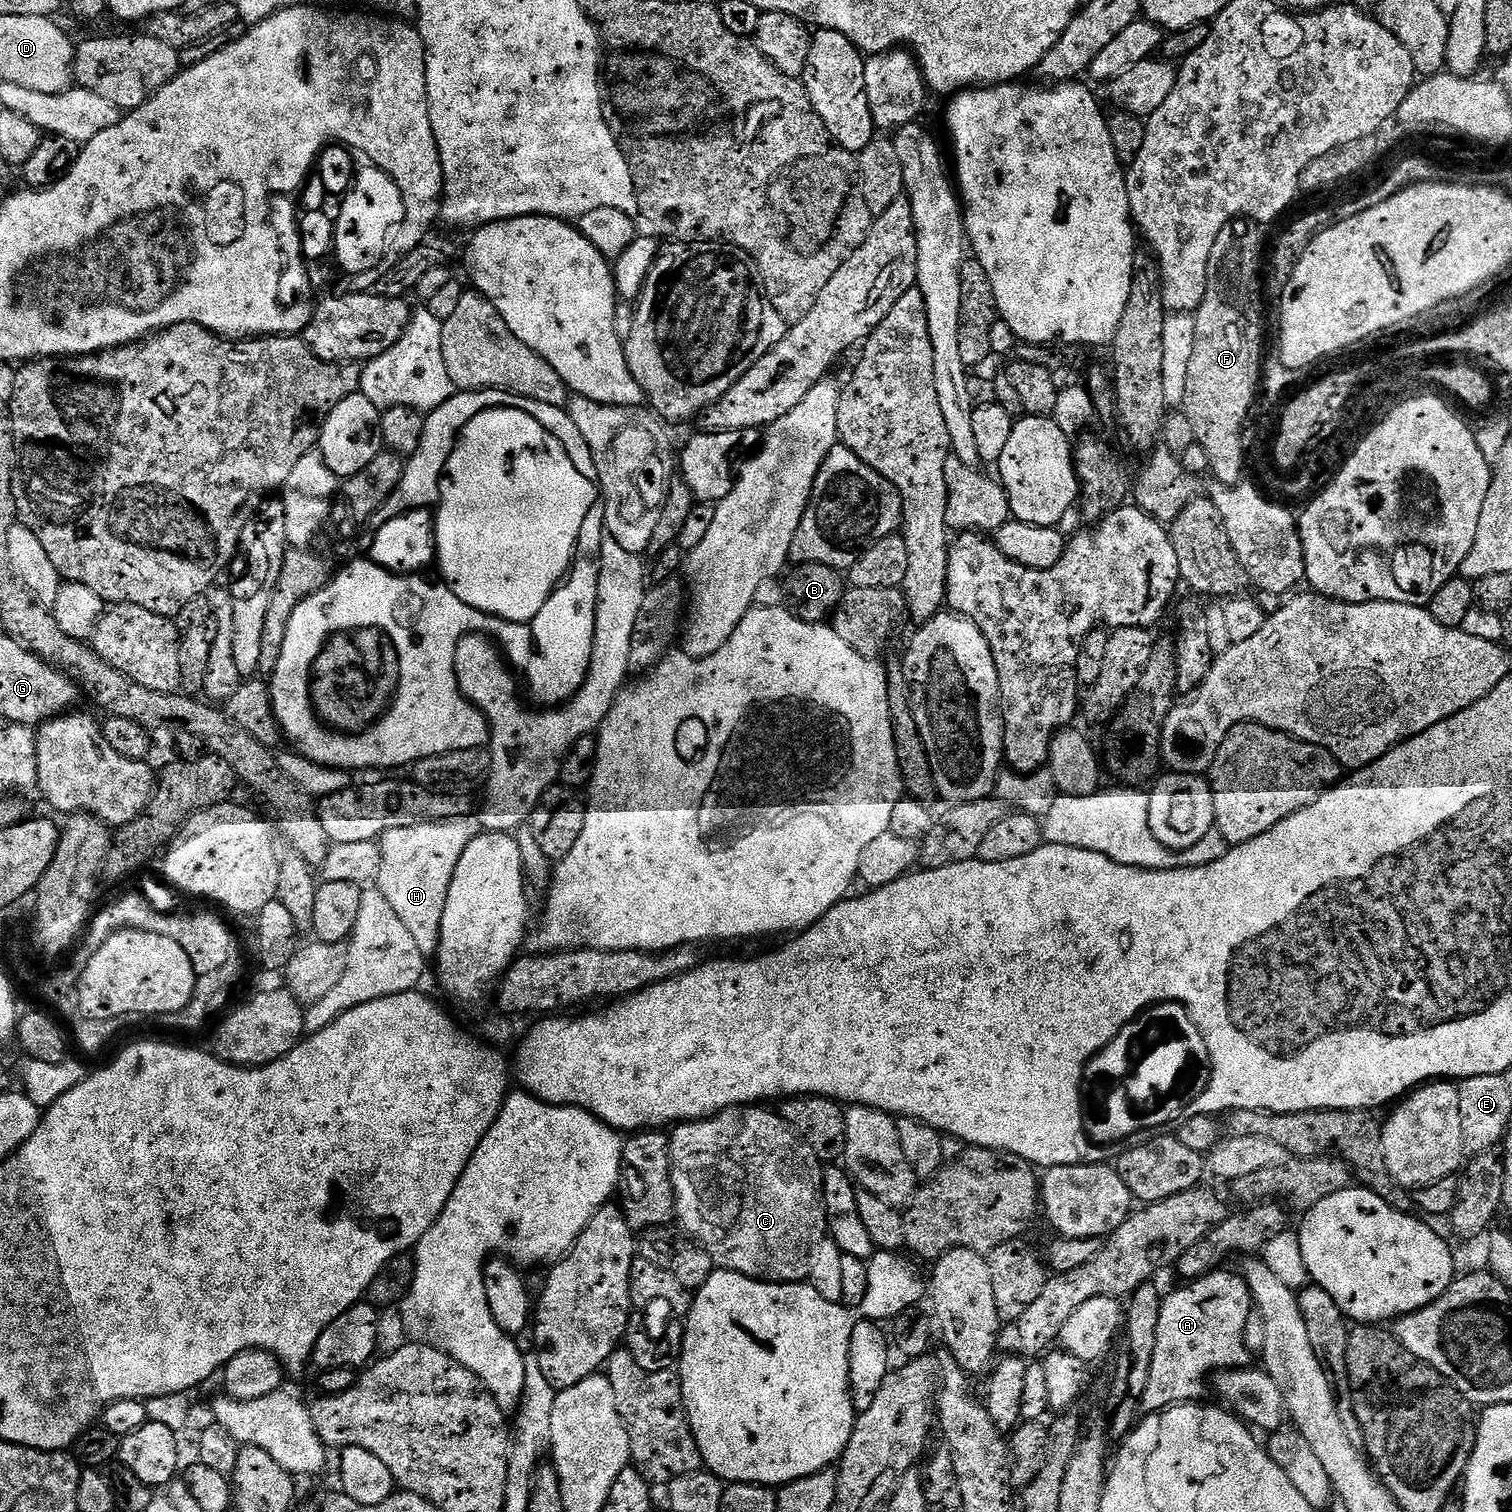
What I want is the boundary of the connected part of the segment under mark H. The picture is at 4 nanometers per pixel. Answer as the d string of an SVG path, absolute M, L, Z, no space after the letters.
M461 818L406 826L402 830L390 830L378 841L382 858L378 891L390 902L394 914L406 922L406 930L410 930L425 958L435 957L440 945L442 914L446 911L450 882L454 870L458 870L462 850L466 850L473 838L473 833L468 832L468 822Z

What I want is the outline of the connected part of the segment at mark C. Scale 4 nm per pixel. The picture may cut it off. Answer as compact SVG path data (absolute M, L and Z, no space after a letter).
M741 1106L727 1108L716 1116L708 1116L705 1120L689 1120L681 1122L671 1129L672 1141L672 1185L676 1195L675 1219L685 1228L691 1239L710 1254L713 1265L725 1272L737 1272L752 1280L763 1280L770 1284L798 1284L808 1279L808 1260L816 1244L825 1239L828 1231L827 1210L824 1207L823 1186L826 1179L822 1162L814 1154L814 1150L797 1136L779 1111L767 1112L764 1106Z

